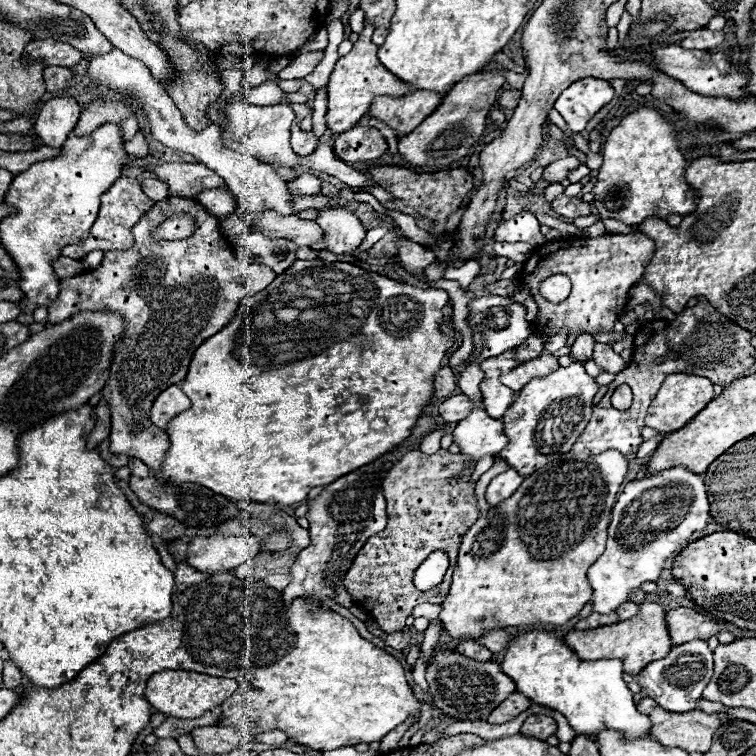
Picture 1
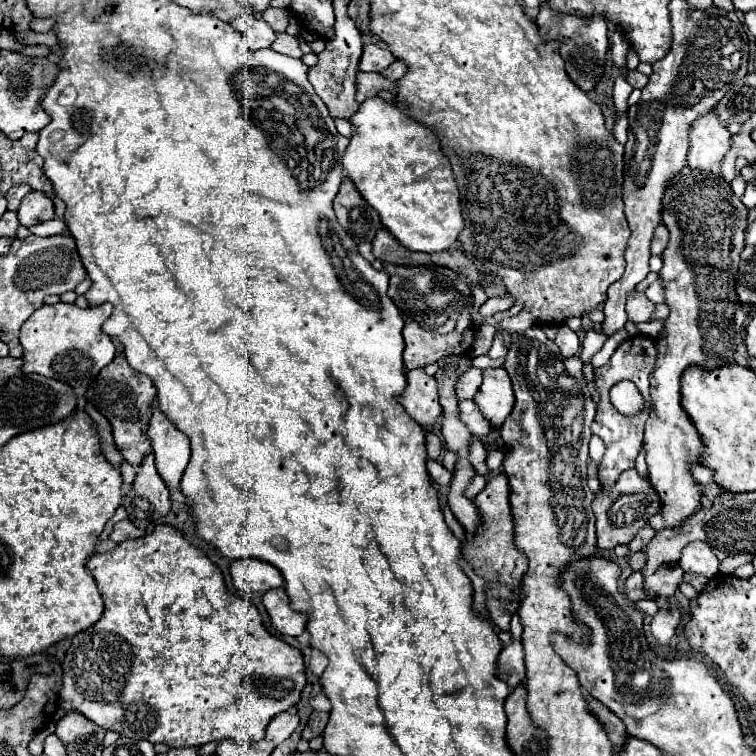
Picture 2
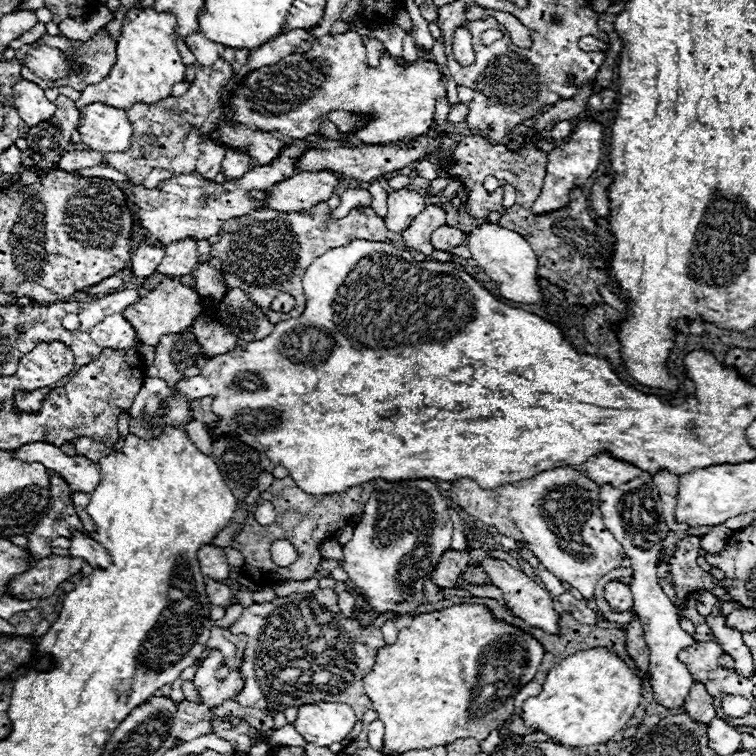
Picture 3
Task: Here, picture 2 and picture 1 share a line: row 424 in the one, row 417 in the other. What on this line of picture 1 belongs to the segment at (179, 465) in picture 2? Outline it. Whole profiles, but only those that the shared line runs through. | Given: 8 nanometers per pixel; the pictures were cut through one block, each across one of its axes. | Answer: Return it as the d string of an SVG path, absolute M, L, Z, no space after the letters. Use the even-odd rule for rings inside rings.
M178 384L170 386L168 390L160 392L160 396L156 398L156 402L154 402L152 410L150 410L150 422L164 430L174 416L178 416L180 412L188 410L190 406L192 406L192 402L182 392L182 388Z

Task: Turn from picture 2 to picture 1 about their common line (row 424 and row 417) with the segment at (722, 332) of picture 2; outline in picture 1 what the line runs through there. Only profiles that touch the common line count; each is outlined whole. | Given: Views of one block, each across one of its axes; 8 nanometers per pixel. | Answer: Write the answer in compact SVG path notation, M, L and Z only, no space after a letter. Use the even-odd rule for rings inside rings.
M670 374L648 406L646 426L664 434L676 432L684 428L700 410L704 410L712 398L714 398L714 384L708 378L690 376L690 374Z

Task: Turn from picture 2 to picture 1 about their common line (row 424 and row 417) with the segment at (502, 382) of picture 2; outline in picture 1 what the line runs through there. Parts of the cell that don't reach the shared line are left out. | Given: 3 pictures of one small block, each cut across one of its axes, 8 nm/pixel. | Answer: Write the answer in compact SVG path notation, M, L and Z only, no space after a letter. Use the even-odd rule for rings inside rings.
M508 350L496 358L488 358L480 362L480 370L484 372L484 380L480 382L480 392L482 392L482 402L490 418L500 420L504 416L504 410L512 404L512 398L516 396L514 390L506 388L500 382L500 374L514 370L520 362L514 358L516 350Z

